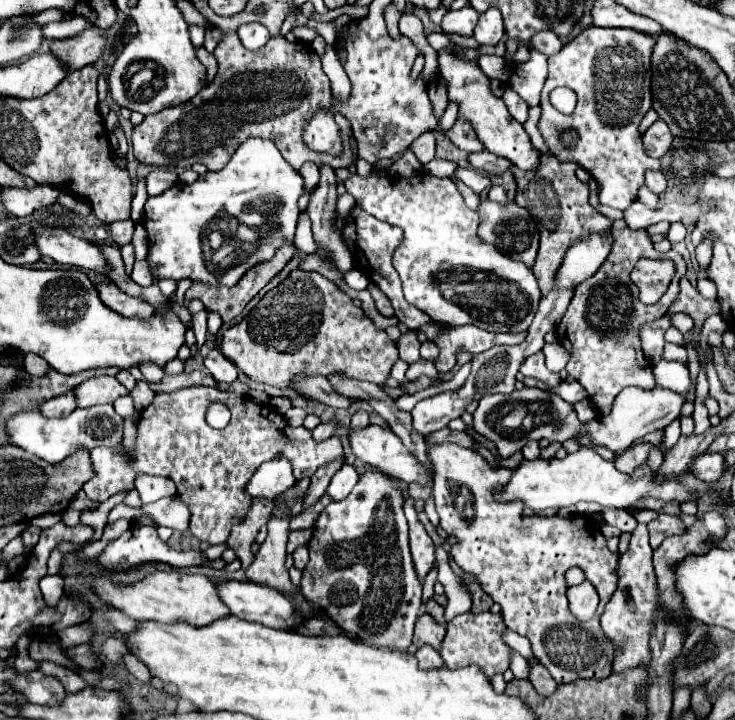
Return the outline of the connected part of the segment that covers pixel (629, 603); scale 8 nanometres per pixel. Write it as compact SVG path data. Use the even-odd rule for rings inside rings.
M638 524L632 532L628 552L620 556L620 586L616 594L610 598L610 602L604 608L604 614L600 616L602 630L608 634L614 646L622 644L622 652L614 658L614 672L622 672L626 668L636 668L640 662L648 662L650 650L650 630L652 630L652 618L658 608L658 594L656 594L656 582L654 582L654 570L652 570L652 548L648 544L648 526Z

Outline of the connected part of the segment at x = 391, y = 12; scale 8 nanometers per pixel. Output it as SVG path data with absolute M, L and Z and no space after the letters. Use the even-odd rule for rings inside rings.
M388 4L388 8L384 8L384 18L386 18L386 24L388 24L388 30L390 30L390 36L392 38L398 38L400 36L400 30L398 30L398 20L400 20L400 12L394 4Z

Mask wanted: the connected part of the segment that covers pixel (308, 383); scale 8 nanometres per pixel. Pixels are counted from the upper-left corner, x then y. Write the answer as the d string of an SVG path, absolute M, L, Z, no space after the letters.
M326 376L296 378L296 386L302 394L306 394L306 398L320 400L320 402L324 402L328 406L334 406L334 408L344 408L346 410L348 406L354 404L352 398L346 398L346 396L338 394Z

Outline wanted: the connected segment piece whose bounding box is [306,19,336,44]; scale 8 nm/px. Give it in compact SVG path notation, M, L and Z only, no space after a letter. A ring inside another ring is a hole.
M309 20L306 24L309 28L315 29L328 44L333 44L336 37L335 27L331 22L320 22Z

